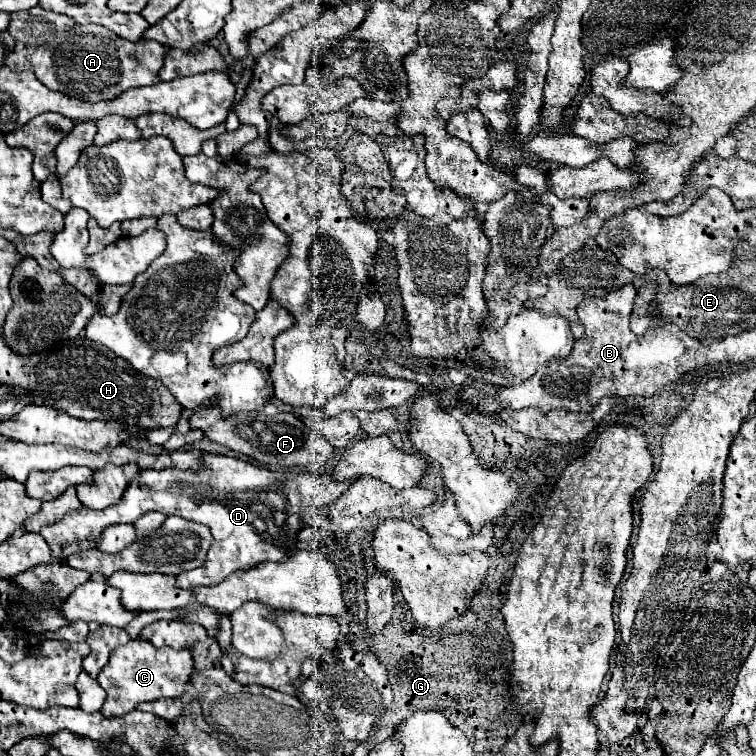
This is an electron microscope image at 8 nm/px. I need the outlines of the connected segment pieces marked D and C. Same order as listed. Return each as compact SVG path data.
M207 454L205 470L139 470L137 478L133 478L125 488L121 502L115 502L105 510L89 510L81 506L81 510L65 514L61 522L45 526L39 534L49 544L53 560L65 560L69 554L95 548L107 526L131 524L149 510L205 524L213 536L207 560L199 568L177 576L177 586L189 590L195 586L213 586L225 580L231 572L251 568L267 560L287 560L297 552L295 536L305 510L317 502L331 504L343 492L345 484L333 482L329 474L317 476L311 472L267 470L233 456Z
M135 638L125 646L117 646L111 652L107 666L99 674L99 684L107 692L107 700L101 708L105 718L121 716L137 708L141 702L159 700L159 698L177 698L183 694L183 686L189 680L193 668L189 650L173 650L169 646L155 648L151 642Z

